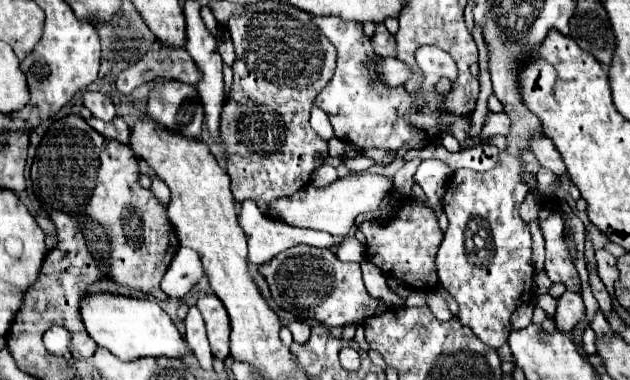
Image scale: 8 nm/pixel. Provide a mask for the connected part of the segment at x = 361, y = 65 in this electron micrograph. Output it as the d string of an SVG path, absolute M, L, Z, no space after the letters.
M312 16L312 22L338 50L336 72L316 98L316 106L324 108L324 112L330 116L336 138L360 150L398 150L406 142L410 142L410 148L422 148L426 142L436 138L436 128L426 128L420 122L412 98L408 100L410 94L402 86L390 88L380 80L378 70L382 58L372 50L370 38L364 34L362 24L348 22L338 16Z

